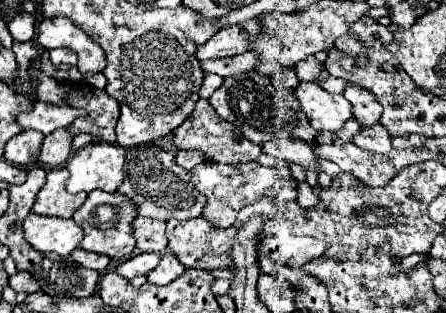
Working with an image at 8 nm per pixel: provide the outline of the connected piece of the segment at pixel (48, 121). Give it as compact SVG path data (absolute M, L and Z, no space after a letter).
M37 101L33 111L21 113L17 117L17 123L23 129L35 129L49 135L59 127L69 127L77 117L83 117L83 109L75 109L71 105L53 105L53 103Z

